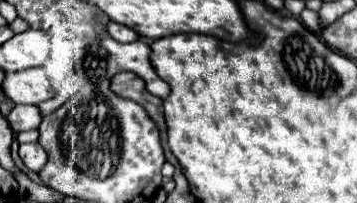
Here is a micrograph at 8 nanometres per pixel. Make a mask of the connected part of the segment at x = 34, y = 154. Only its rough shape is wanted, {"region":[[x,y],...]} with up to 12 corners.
{"region":[[39,143],[19,147],[19,157],[31,171],[39,171],[47,153]]}

